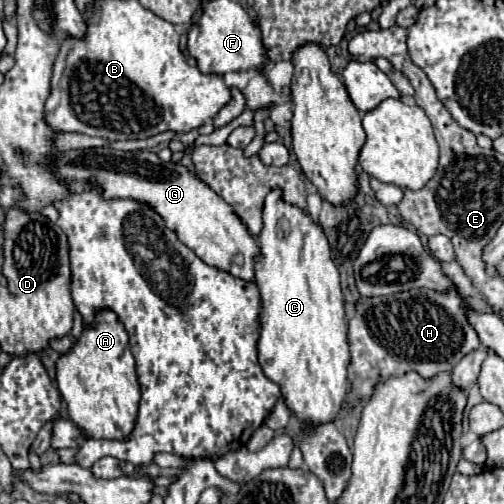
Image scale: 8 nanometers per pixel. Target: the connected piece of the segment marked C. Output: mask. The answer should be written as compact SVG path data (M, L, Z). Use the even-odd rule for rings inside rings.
M273 189L265 197L263 229L257 237L259 255L255 263L255 283L259 287L261 311L259 311L259 363L263 373L281 387L287 407L305 425L319 425L335 421L347 395L349 379L349 345L347 345L347 321L343 311L343 293L339 287L339 271L331 259L331 247L327 243L323 227L311 219L311 215L287 203L279 189Z

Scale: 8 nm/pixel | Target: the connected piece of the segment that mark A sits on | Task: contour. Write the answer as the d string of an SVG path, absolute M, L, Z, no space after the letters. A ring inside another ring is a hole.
M111 309L95 313L91 325L83 327L69 353L57 359L57 387L69 405L71 419L93 439L125 439L137 417L141 399L129 335Z

